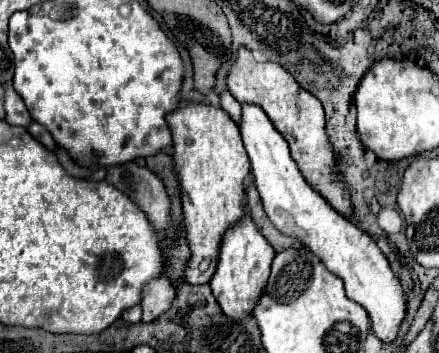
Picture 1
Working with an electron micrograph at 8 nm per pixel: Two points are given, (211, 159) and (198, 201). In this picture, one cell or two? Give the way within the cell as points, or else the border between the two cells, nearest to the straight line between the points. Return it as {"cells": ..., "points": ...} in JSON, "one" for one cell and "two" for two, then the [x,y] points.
{"cells":"one","points":[[212,183]]}

